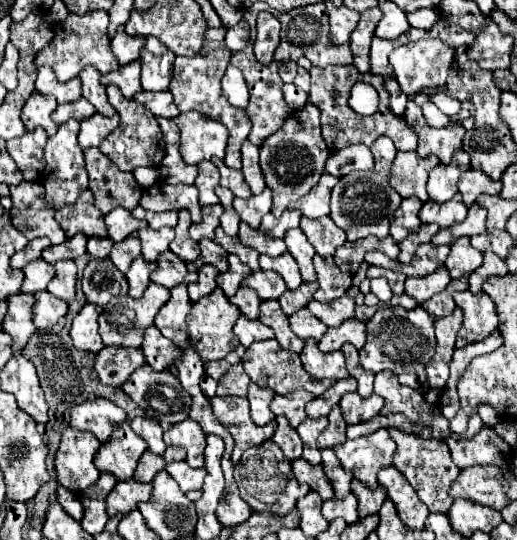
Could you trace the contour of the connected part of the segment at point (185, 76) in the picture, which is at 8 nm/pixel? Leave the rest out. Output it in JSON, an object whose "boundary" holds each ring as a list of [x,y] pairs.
{"boundary":[[[221,26],[217,30],[207,28],[205,32],[205,40],[203,40],[203,48],[193,56],[193,58],[175,58],[173,64],[173,78],[169,84],[169,92],[175,98],[175,104],[179,108],[179,112],[189,112],[189,110],[199,110],[203,116],[209,116],[215,122],[221,122],[227,126],[229,130],[229,144],[227,144],[227,156],[225,156],[225,164],[233,170],[241,168],[241,144],[247,140],[247,134],[251,130],[251,122],[247,118],[247,114],[235,106],[231,106],[227,102],[227,98],[221,92],[221,78],[225,74],[225,68],[229,66],[229,54],[231,50],[225,46],[225,32],[227,28]]]}

